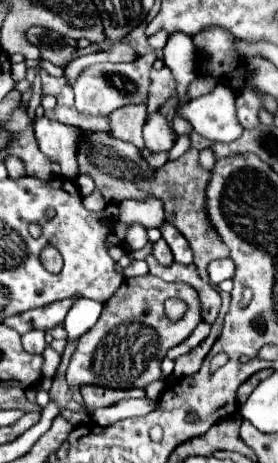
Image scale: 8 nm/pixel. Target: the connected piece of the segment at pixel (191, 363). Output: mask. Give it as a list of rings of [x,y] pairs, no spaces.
[[[210,283],[210,285],[220,293],[220,297],[222,297],[222,309],[220,309],[220,313],[218,313],[216,323],[212,325],[210,335],[208,335],[198,347],[194,347],[190,353],[186,353],[186,355],[182,355],[182,357],[176,359],[176,367],[174,367],[174,375],[176,375],[176,377],[188,377],[188,375],[196,373],[196,371],[200,369],[200,363],[204,361],[204,357],[208,355],[208,351],[212,349],[214,341],[218,339],[218,335],[220,335],[220,331],[222,331],[222,321],[224,321],[224,315],[228,313],[228,307],[230,307],[230,295],[224,293],[224,291],[220,291],[218,285],[214,285],[214,283]]]

